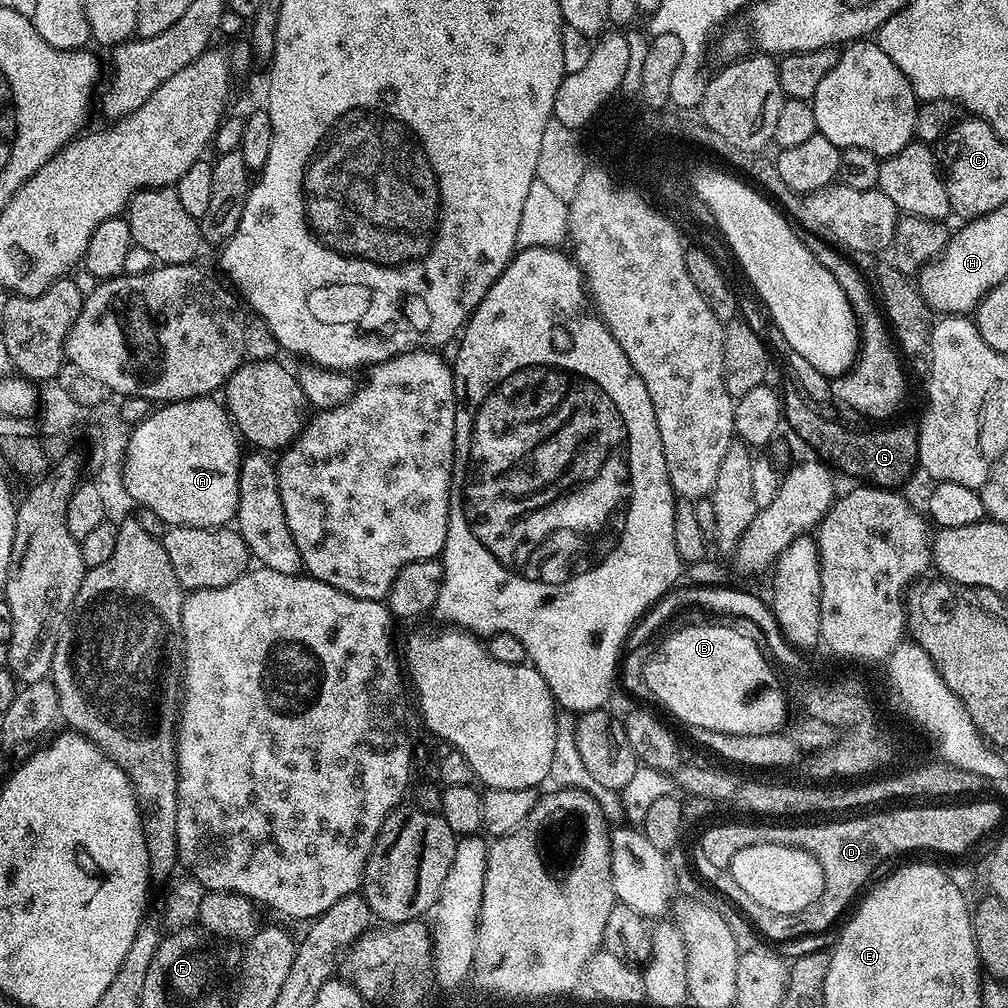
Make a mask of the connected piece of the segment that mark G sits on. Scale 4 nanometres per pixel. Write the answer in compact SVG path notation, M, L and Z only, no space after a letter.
M785 387L782 392L783 423L789 424L796 431L797 438L802 443L809 444L816 451L813 453L823 460L829 468L837 473L845 472L846 475L856 479L853 481L863 482L873 488L891 488L893 490L903 489L902 486L911 478L912 471L917 471L920 458L920 438L915 427L907 428L904 424L893 423L891 426L873 427L876 428L873 432L855 432L854 429L847 428L846 425L839 424L836 420L827 420L820 413L822 412L821 409L809 403L795 387L787 388Z

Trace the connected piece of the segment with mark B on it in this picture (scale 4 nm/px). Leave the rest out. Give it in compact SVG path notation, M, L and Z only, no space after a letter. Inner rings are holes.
M688 624L672 632L655 646L644 661L642 684L649 694L672 716L692 728L714 730L722 734L760 735L779 733L784 719L789 719L785 689L776 681L774 664L765 649L728 624Z

